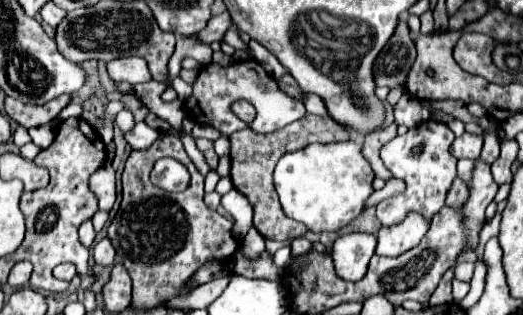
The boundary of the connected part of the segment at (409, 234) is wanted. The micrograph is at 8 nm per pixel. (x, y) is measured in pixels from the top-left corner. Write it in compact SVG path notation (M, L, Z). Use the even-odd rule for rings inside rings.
M407 213L405 219L391 227L377 231L377 255L397 257L421 243L429 231L429 221L419 213Z

